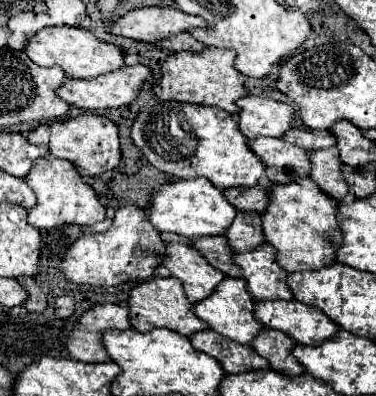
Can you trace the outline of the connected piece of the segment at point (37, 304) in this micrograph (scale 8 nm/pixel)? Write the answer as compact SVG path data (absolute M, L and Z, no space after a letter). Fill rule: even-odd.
M18 277L18 283L26 289L28 299L26 299L26 309L28 311L36 311L42 313L46 309L46 295L42 293L42 289L36 285L36 281L32 277Z

